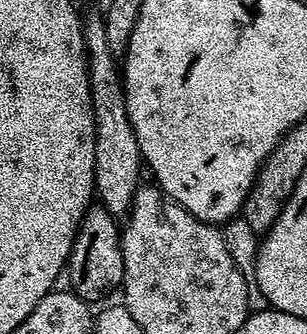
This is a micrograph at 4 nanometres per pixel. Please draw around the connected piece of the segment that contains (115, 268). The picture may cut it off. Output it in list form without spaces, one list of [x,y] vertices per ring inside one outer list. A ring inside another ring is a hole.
[[[100,204],[91,205],[78,226],[72,252],[67,262],[66,280],[78,298],[91,304],[97,303],[106,292],[117,289],[123,278],[123,250],[121,229],[117,219]]]

